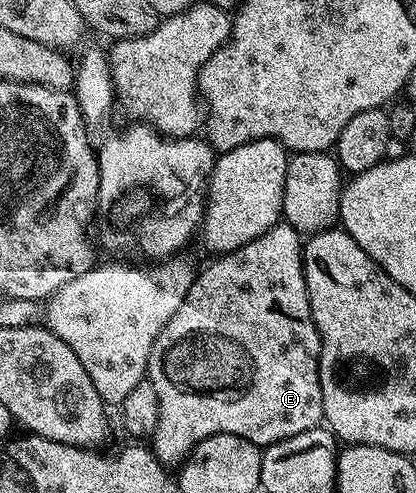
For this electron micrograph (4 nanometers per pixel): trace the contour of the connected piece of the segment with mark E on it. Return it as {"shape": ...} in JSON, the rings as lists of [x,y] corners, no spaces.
{"shape":[[[280,221],[275,227],[268,229],[268,233],[256,237],[256,241],[248,241],[248,245],[244,245],[240,249],[219,254],[215,258],[218,259],[215,263],[208,264],[203,271],[201,268],[195,274],[192,289],[188,289],[188,297],[184,297],[180,309],[176,309],[176,313],[172,313],[168,323],[160,329],[160,333],[152,345],[146,366],[147,376],[152,389],[156,389],[156,401],[158,402],[158,419],[154,422],[152,450],[159,463],[163,465],[181,464],[196,444],[213,435],[232,433],[257,443],[259,447],[265,449],[271,443],[279,443],[288,437],[296,437],[296,433],[304,433],[323,422],[324,401],[320,397],[320,373],[318,372],[318,356],[322,354],[322,338],[318,336],[314,319],[310,315],[306,274],[302,272],[303,246],[303,236],[289,223]]]}

